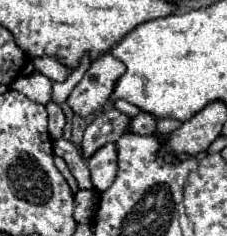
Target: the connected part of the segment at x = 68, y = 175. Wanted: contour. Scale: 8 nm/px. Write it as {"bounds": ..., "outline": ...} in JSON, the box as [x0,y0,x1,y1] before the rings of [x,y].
{"bounds":[55,157,79,195],"outline":[[[55,157],[55,167],[61,171],[61,175],[67,179],[67,183],[69,183],[69,187],[71,187],[71,191],[73,191],[73,195],[77,195],[77,191],[79,191],[79,187],[77,187],[77,181],[75,181],[75,177],[73,177],[73,173],[69,171],[69,167],[67,167],[67,163],[61,159],[61,157]]]}

